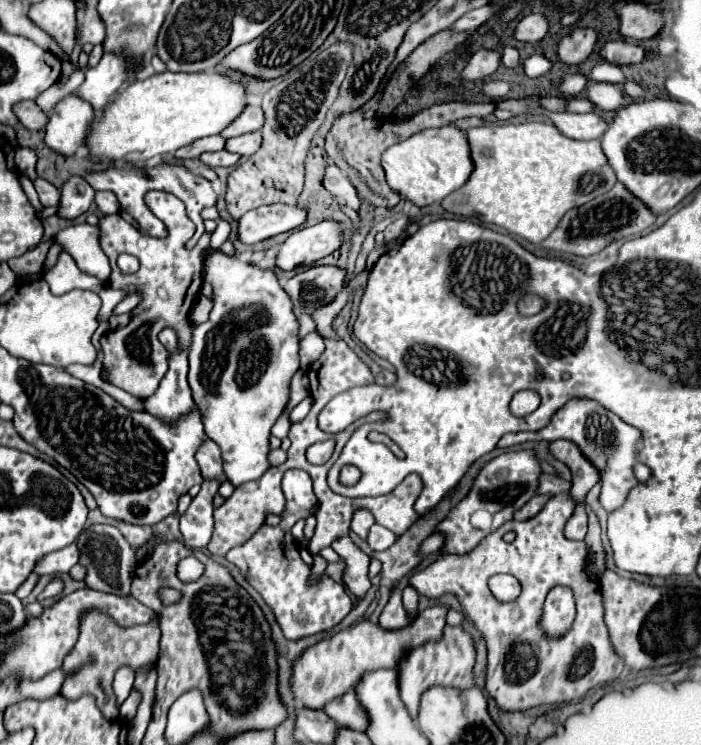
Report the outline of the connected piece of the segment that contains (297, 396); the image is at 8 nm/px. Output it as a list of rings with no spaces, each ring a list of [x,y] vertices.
[[[298,371],[294,377],[292,377],[292,383],[290,383],[290,395],[288,395],[288,403],[286,403],[286,409],[284,413],[292,411],[304,397],[308,397],[308,371]]]

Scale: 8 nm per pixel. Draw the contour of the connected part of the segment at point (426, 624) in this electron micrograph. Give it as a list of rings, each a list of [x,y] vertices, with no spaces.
[[[444,605],[428,607],[422,613],[418,613],[410,625],[398,631],[382,629],[378,623],[364,619],[352,625],[350,629],[344,629],[328,639],[318,641],[294,659],[290,677],[294,699],[310,709],[322,709],[334,697],[344,695],[348,689],[354,689],[354,685],[360,681],[364,673],[376,671],[380,667],[392,669],[410,649],[424,645],[424,641],[440,641],[442,629],[446,625],[446,613],[448,609]]]

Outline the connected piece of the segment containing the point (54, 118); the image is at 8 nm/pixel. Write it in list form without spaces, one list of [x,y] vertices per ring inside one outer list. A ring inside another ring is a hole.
[[[68,95],[50,113],[46,125],[46,145],[62,155],[72,155],[88,133],[88,127],[94,119],[90,103],[84,103],[78,95]]]

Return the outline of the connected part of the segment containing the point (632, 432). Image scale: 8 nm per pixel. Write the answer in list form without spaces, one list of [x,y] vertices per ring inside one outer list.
[[[572,399],[566,407],[562,407],[540,431],[530,433],[532,441],[554,441],[554,439],[568,439],[576,443],[586,455],[588,461],[600,471],[600,505],[612,513],[618,507],[624,505],[630,489],[638,485],[638,479],[634,477],[634,463],[638,455],[638,443],[642,439],[640,431],[628,423],[624,423],[618,415],[606,411],[602,405],[590,401],[590,399]]]

